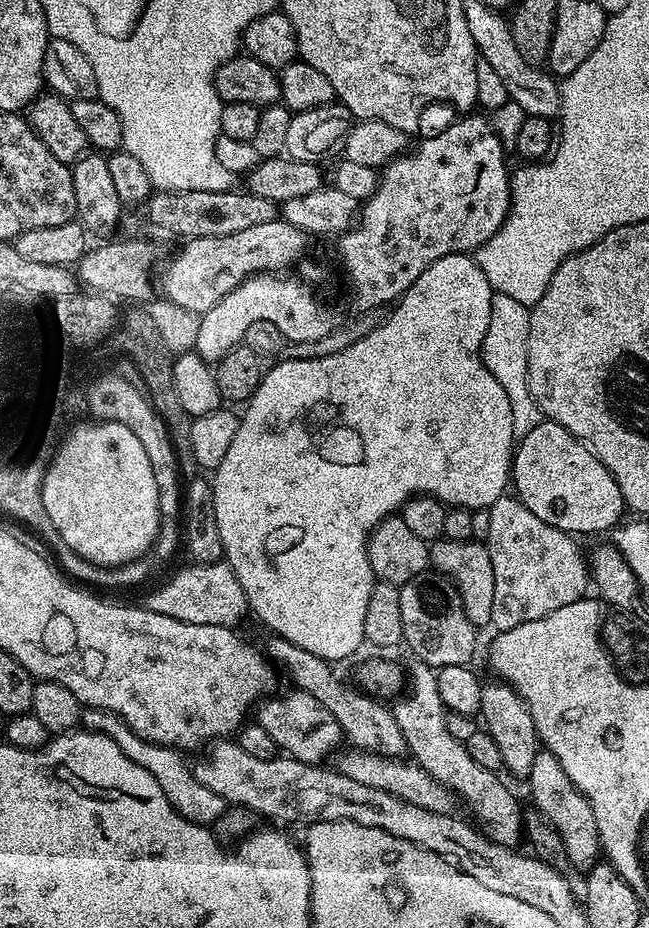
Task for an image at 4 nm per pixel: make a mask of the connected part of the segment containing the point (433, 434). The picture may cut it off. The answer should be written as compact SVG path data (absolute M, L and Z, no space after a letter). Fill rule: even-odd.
M450 254L446 258L438 258L429 268L422 270L414 286L410 286L410 290L406 290L391 309L393 312L385 318L384 324L377 323L370 334L358 338L358 342L346 346L346 350L318 358L284 358L281 364L274 365L272 369L269 367L263 373L260 385L243 405L244 412L239 417L240 425L234 440L230 442L225 458L210 481L213 510L224 547L223 559L234 570L238 582L242 582L251 615L256 615L269 628L269 633L294 642L294 646L302 646L302 650L310 650L310 654L318 654L318 658L329 662L354 655L360 644L365 643L362 625L374 583L368 557L368 535L385 518L399 513L404 503L413 496L432 496L446 506L487 510L499 496L509 491L514 441L517 439L514 414L510 410L506 390L502 390L498 378L490 374L480 354L486 338L486 326L490 326L493 295L490 282L486 282L486 274L482 274L471 255Z

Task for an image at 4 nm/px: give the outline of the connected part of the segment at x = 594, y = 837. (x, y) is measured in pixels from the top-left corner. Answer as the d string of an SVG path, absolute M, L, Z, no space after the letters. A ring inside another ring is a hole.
M546 750L537 752L534 758L534 766L530 768L530 774L526 777L526 784L532 787L532 800L535 809L552 824L554 830L561 835L565 844L566 854L574 866L587 870L597 863L601 855L600 835L598 834L598 822L594 822L594 810L586 797L579 792L570 782L570 774L562 770L562 762L554 758Z

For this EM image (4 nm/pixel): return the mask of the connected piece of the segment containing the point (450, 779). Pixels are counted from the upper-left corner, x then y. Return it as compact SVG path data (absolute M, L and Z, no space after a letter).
M412 662L412 665L407 665L406 676L406 691L391 705L391 709L408 743L407 755L418 766L422 766L426 774L438 778L438 782L442 782L442 786L446 786L453 797L460 799L461 796L472 811L471 819L494 842L505 844L507 848L516 848L520 838L522 840L525 824L522 807L516 801L515 794L499 780L501 777L497 773L478 766L478 762L470 758L470 750L466 750L464 741L450 734L434 669L429 664Z

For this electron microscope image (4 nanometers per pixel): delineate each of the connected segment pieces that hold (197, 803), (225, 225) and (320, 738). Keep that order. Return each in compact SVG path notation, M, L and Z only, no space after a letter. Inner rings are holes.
M84 708L80 714L80 724L89 732L101 732L106 734L106 738L111 740L122 749L122 754L130 758L130 762L142 766L149 774L154 774L154 782L162 786L162 794L174 806L174 810L185 820L192 820L196 824L212 826L217 823L222 812L222 804L219 799L213 797L212 792L198 778L194 778L191 767L180 758L181 753L174 748L167 748L165 744L150 744L147 740L138 738L122 718L118 718L114 713L107 712L101 708Z
M182 190L181 192L153 191L146 201L148 216L160 228L173 232L181 238L194 236L225 236L238 234L253 226L262 226L262 222L277 219L278 205L266 198L258 198L247 190Z
M299 690L291 691L284 693L281 691L279 694L261 699L254 708L255 723L260 724L262 730L270 734L270 738L274 738L277 749L281 753L287 754L293 760L323 765L327 761L324 759L328 755L331 757L341 747L339 744L340 740L342 744L342 733L338 722L334 714L330 714L330 710L318 704L310 694Z

